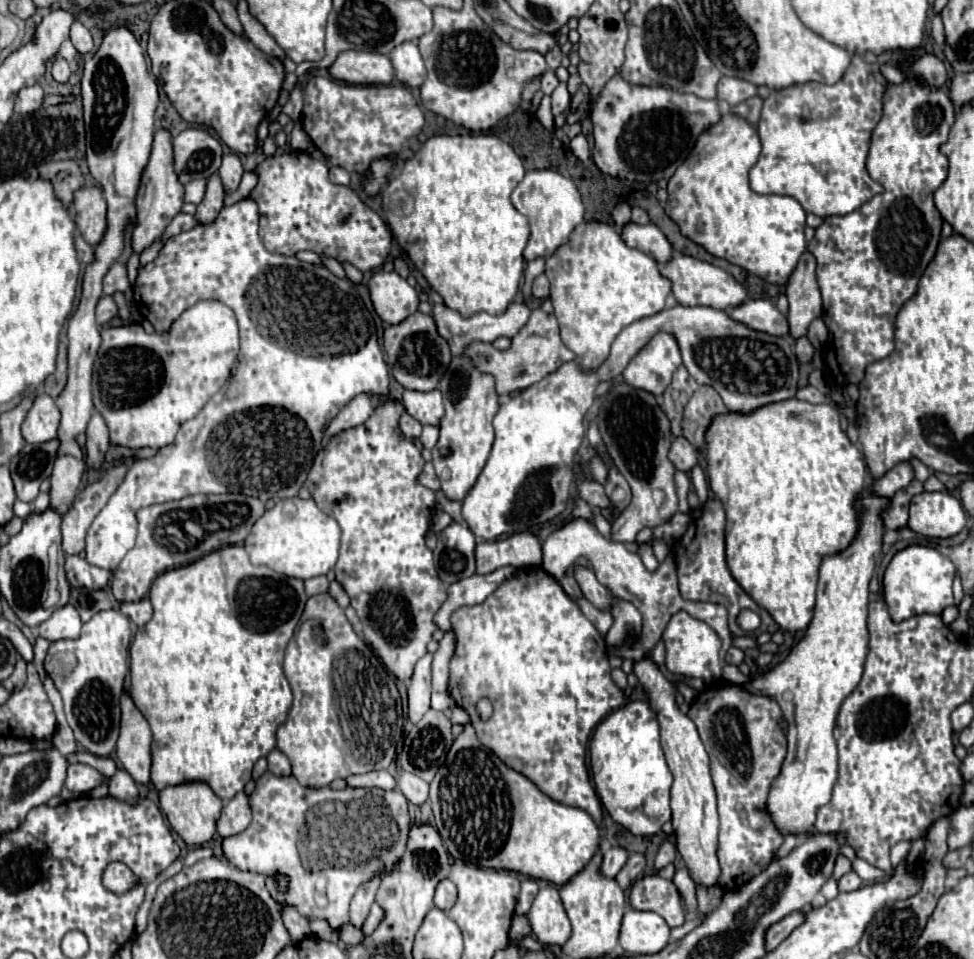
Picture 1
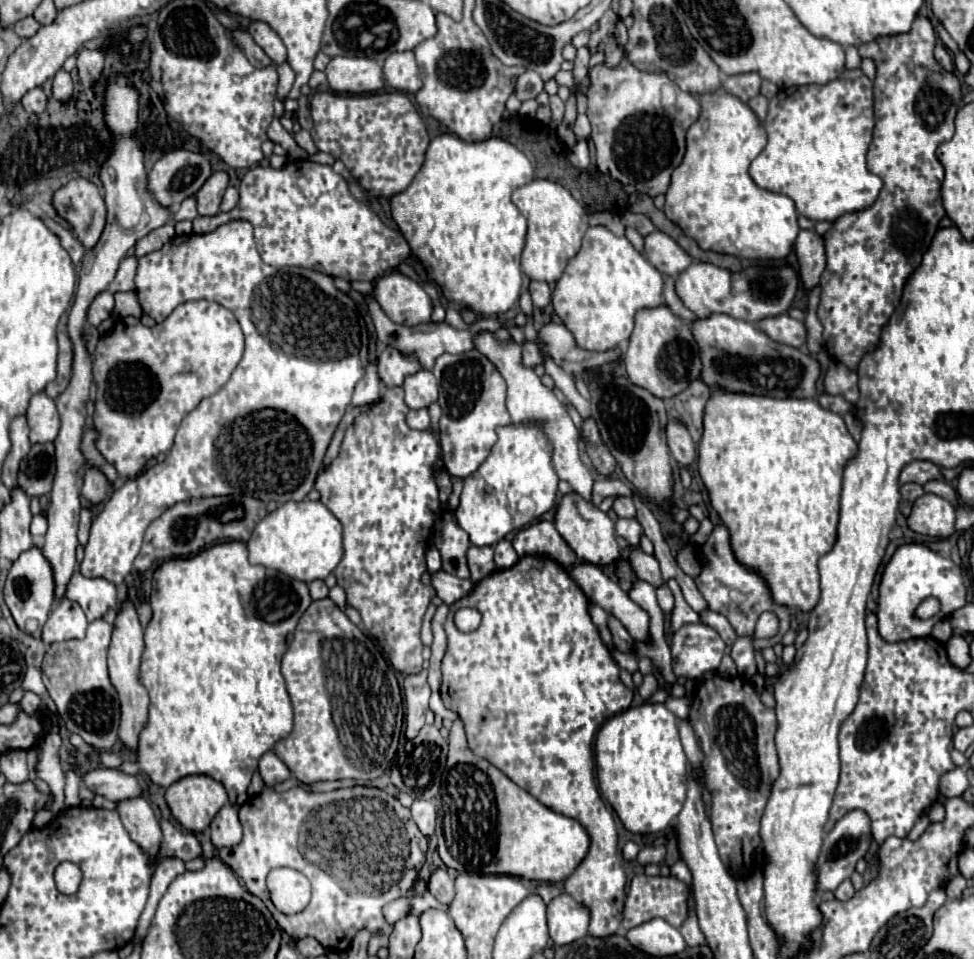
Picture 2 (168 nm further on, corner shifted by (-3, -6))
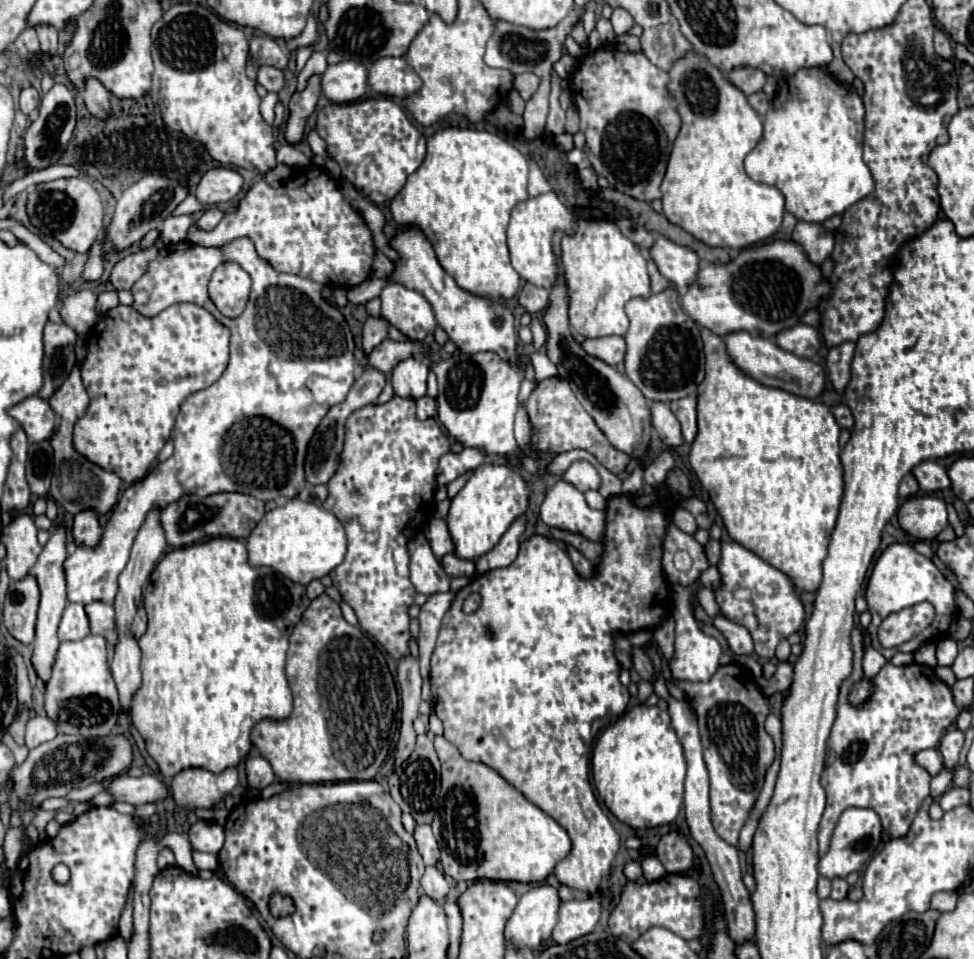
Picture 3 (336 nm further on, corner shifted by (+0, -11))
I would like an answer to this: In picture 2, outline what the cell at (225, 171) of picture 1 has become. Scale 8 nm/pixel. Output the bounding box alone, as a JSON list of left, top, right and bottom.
[219,185,239,211]

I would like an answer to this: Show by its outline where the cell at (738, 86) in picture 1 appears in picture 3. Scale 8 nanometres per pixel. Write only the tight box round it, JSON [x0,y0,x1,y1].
[728,68,766,96]

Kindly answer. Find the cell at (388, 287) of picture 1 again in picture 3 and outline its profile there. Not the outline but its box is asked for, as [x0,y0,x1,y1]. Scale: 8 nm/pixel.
[380,282,436,340]

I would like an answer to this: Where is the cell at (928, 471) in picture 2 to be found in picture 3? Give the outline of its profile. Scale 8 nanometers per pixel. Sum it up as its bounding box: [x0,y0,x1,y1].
[912,460,950,494]

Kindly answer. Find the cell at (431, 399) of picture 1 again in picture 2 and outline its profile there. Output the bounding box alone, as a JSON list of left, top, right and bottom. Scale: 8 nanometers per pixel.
[405,369,437,409]

